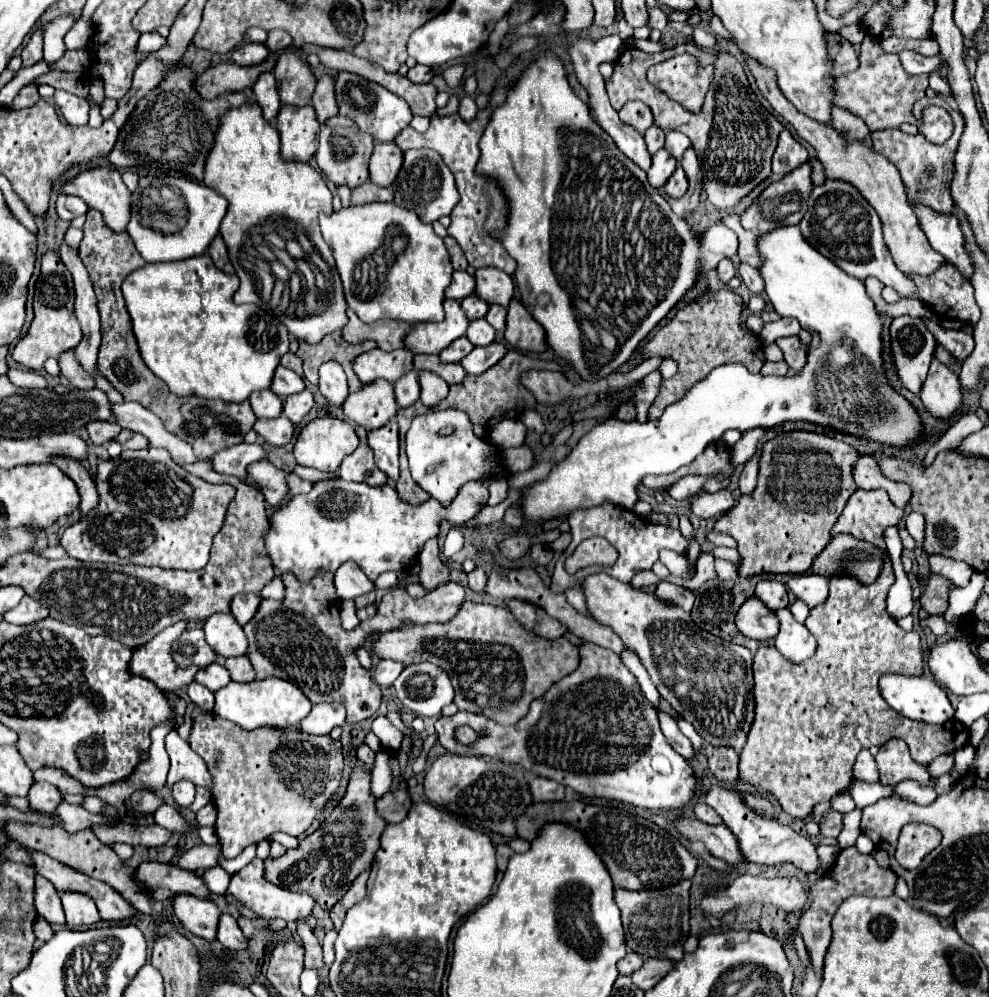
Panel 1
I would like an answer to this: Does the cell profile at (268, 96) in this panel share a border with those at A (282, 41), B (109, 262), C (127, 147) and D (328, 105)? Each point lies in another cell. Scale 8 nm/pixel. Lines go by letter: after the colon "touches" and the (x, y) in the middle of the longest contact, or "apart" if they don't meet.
A: apart
B: apart
C: touches (252, 95)
D: apart

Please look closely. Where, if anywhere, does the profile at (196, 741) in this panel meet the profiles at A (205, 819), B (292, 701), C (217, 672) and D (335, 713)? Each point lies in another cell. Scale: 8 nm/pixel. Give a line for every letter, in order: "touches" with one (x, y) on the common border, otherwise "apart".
A: touches (216, 813)
B: touches (250, 729)
C: apart
D: touches (311, 734)

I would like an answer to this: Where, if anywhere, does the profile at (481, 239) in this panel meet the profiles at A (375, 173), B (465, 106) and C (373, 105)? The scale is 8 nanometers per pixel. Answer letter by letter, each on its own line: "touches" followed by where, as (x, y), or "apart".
A: touches (398, 146)
B: touches (466, 120)
C: touches (400, 133)

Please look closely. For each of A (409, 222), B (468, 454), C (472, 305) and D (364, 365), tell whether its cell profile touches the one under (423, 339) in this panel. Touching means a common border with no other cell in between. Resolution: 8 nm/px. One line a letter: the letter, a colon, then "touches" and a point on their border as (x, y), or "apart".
A: touches (433, 321)
B: apart
C: touches (463, 311)
D: touches (409, 350)

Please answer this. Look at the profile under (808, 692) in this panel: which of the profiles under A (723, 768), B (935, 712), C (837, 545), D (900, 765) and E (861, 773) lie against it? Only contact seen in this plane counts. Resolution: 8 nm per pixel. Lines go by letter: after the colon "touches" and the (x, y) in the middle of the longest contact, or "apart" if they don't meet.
A: touches (738, 766)
B: touches (898, 711)
C: touches (857, 579)
D: touches (908, 749)
E: touches (855, 762)

